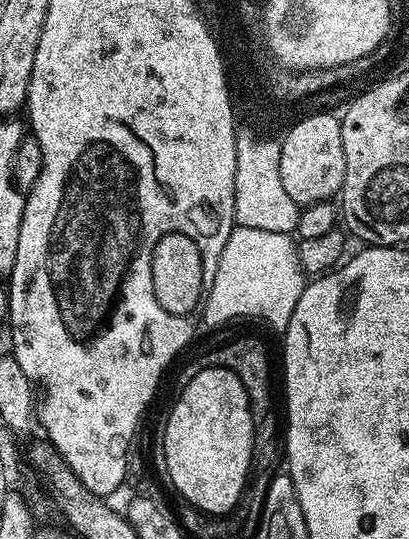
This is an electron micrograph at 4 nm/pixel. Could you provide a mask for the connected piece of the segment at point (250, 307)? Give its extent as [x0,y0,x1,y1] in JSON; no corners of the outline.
[204,226,307,328]

